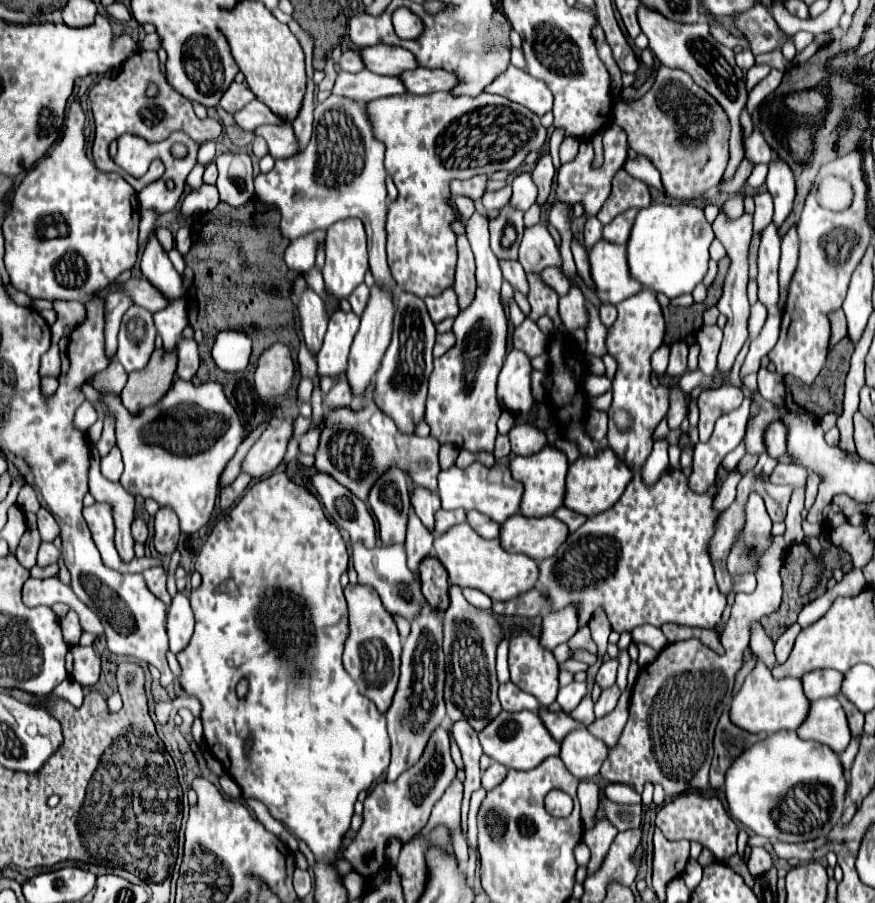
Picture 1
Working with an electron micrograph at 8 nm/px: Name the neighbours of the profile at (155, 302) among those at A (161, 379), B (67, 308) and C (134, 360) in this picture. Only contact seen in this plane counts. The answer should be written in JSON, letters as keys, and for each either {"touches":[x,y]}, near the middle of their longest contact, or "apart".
{"A":"apart","B":"apart","C":{"touches":[144,307]}}

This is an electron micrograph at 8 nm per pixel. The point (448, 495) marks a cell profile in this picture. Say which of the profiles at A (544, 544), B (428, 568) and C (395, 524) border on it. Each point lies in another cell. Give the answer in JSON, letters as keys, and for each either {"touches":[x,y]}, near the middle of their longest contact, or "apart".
{"A":{"touches":[510,517]},"B":"apart","C":"apart"}

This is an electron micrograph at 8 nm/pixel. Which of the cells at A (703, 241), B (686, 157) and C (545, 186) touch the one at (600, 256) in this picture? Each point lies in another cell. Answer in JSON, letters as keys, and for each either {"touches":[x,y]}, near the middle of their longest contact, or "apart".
{"A":{"touches":[630,271]},"B":"apart","C":"apart"}

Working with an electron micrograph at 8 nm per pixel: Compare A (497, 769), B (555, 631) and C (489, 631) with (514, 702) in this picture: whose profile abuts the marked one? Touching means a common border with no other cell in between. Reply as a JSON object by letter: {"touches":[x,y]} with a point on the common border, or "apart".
{"A":"apart","B":"apart","C":{"touches":[498,697]}}

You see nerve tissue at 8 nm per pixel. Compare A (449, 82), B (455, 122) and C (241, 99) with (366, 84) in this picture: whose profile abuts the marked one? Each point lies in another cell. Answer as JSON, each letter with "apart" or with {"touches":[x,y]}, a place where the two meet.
{"A":{"touches":[403,84]},"B":{"touches":[387,96]},"C":"apart"}

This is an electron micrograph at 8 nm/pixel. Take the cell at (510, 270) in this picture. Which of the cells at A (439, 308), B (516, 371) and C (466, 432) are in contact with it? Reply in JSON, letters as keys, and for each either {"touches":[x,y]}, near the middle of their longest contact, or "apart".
{"A":"apart","B":"apart","C":{"touches":[501,271]}}

